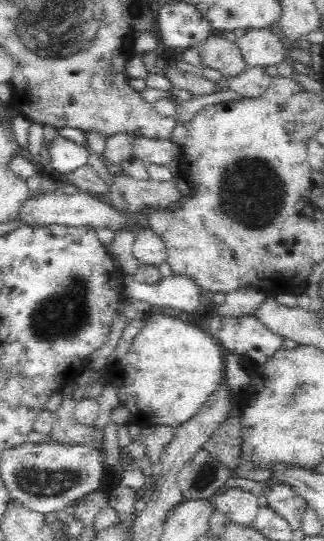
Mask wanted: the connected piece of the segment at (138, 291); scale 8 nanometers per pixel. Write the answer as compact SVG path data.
M134 275L121 277L122 296L126 300L139 300L153 308L166 306L197 316L202 312L199 302L199 285L187 275L170 275L161 278L157 284L137 281Z

